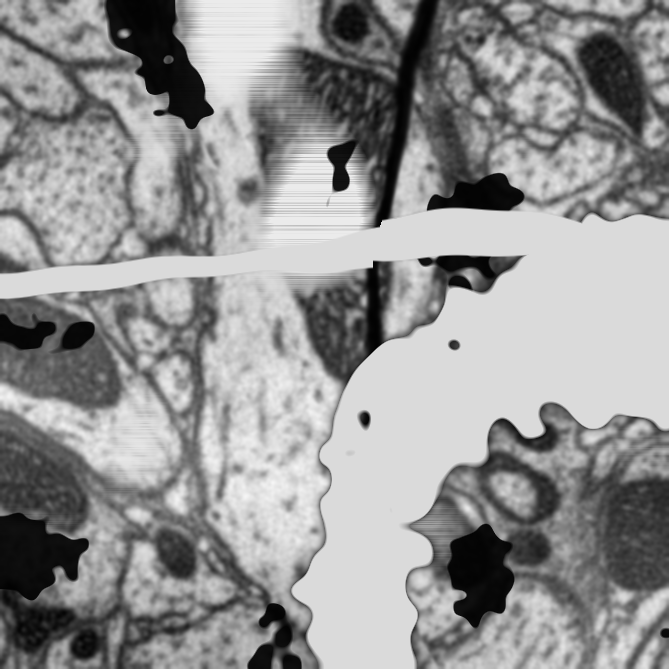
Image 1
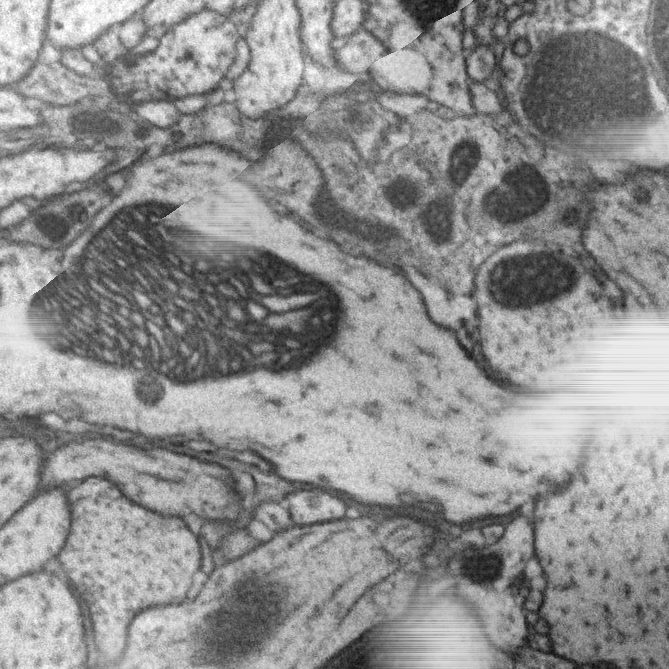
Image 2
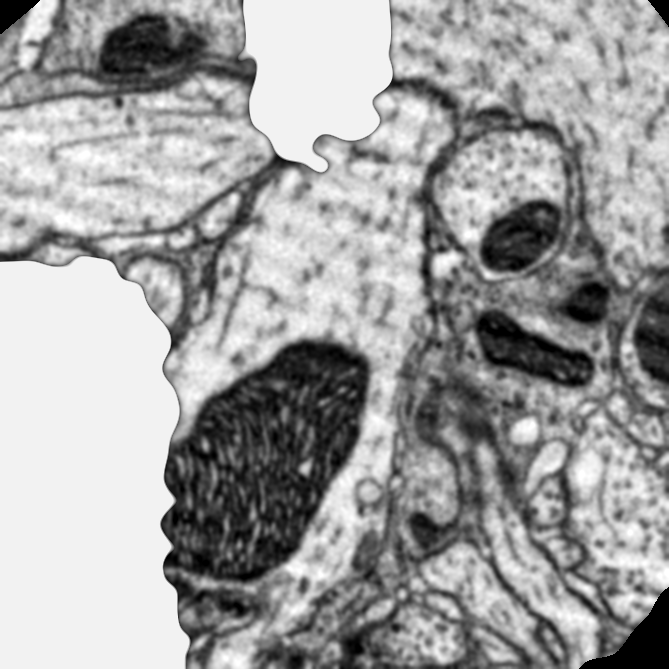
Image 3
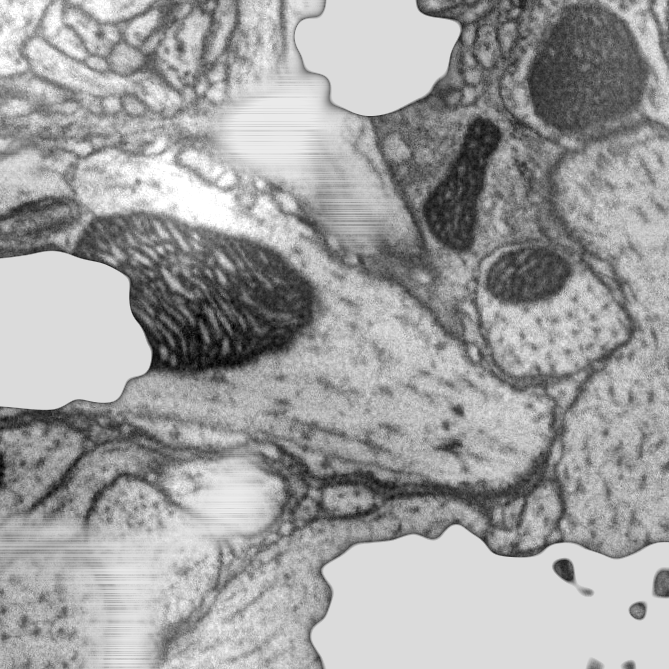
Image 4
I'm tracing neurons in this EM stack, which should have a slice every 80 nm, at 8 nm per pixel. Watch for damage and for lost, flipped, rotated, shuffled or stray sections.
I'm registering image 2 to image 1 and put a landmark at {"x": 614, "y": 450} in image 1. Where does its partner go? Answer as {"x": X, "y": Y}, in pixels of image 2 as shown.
{"x": 492, "y": 101}

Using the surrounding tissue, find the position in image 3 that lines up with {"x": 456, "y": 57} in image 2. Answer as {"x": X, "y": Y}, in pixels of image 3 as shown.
{"x": 630, "y": 443}

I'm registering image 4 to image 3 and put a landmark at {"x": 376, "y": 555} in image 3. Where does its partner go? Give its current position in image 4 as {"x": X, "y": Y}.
{"x": 208, "y": 148}

